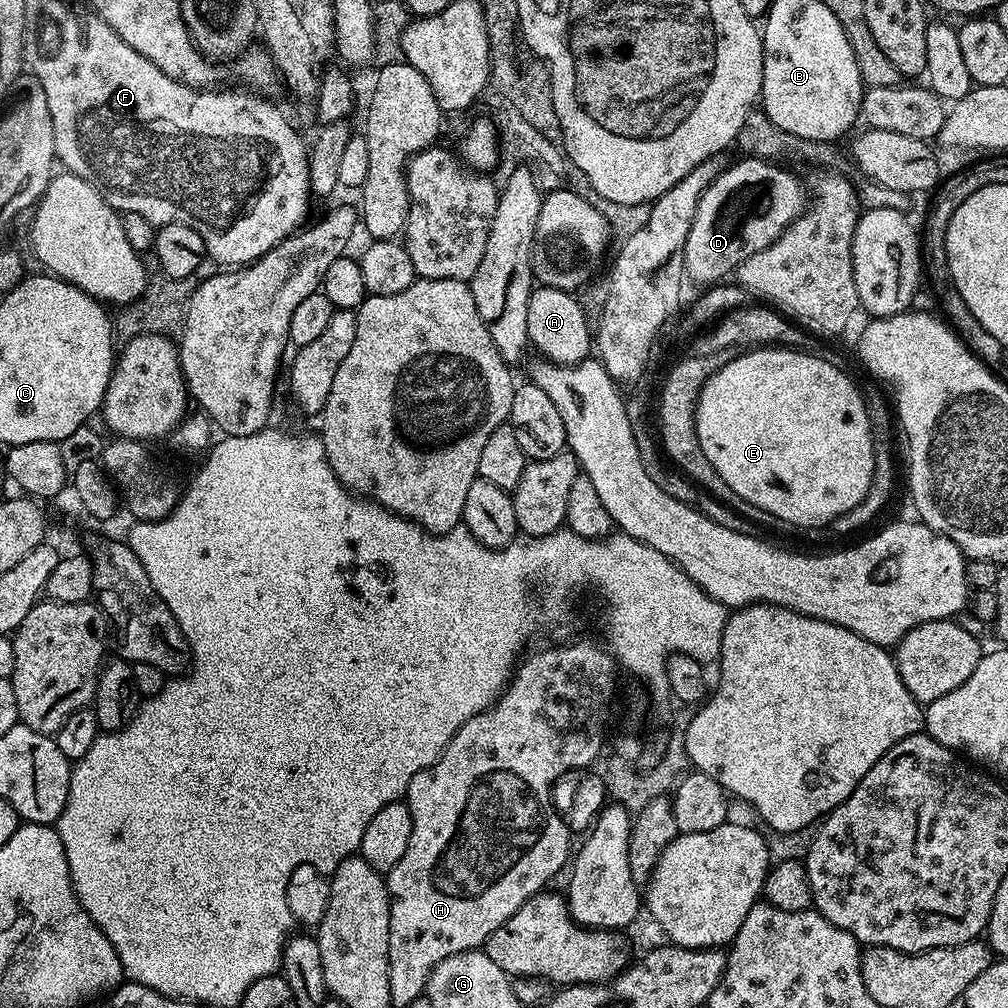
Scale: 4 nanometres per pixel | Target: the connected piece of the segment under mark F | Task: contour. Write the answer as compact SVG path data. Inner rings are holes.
M91 18L82 25L84 40L76 40L76 30L66 30L61 33L61 40L51 52L41 52L40 42L35 31L25 33L24 54L28 56L30 72L37 76L46 90L47 105L50 106L50 116L53 118L54 144L56 160L78 178L90 182L101 194L104 200L117 212L123 214L133 212L142 214L154 225L185 224L198 234L202 234L202 242L206 246L208 256L216 259L220 266L247 266L259 256L265 256L275 244L281 244L287 236L293 235L309 219L308 200L310 201L310 174L308 173L308 148L306 140L296 133L296 128L284 117L284 112L276 104L263 100L263 95L252 90L235 92L232 88L224 88L216 92L215 87L191 88L189 84L181 84L179 80L167 76L150 62L150 58L142 58L134 46L126 46L109 24L99 18Z

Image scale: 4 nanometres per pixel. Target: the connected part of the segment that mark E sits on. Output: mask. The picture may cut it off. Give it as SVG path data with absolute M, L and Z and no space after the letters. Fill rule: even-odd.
M755 348L741 356L734 357L718 371L711 373L704 383L703 391L696 402L696 433L702 446L702 454L706 454L706 462L714 466L718 478L734 490L738 498L758 506L758 510L766 510L773 521L781 520L784 524L797 524L800 528L820 528L823 524L831 525L839 515L854 509L870 490L874 474L874 446L872 445L872 427L868 421L868 411L864 405L861 389L839 368L831 364L824 356L811 356L805 352L793 352L791 348Z

